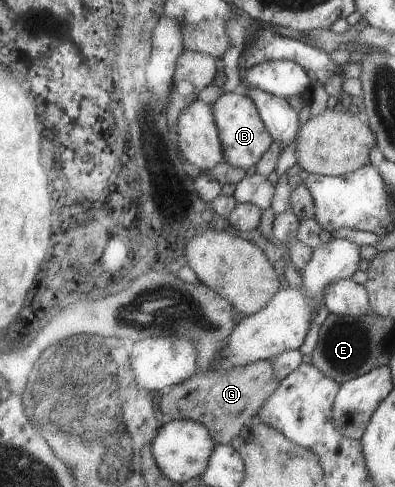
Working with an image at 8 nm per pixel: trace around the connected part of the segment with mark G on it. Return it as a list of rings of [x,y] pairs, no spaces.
[[[258,360],[230,371],[200,371],[192,379],[186,379],[184,383],[163,392],[160,408],[162,413],[172,415],[174,420],[190,419],[206,425],[217,445],[227,445],[257,415],[258,409],[280,387],[280,382],[274,375],[272,360]]]

